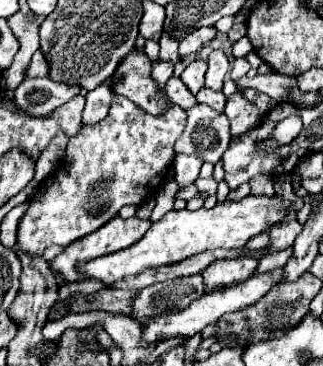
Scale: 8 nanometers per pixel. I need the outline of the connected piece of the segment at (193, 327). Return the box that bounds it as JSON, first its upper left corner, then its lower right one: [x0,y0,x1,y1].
[141,268,283,346]

